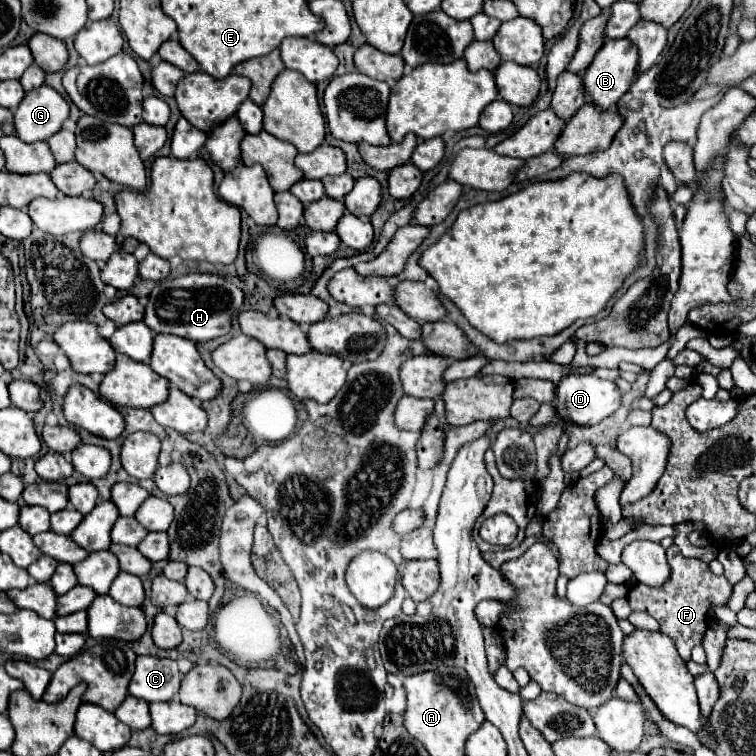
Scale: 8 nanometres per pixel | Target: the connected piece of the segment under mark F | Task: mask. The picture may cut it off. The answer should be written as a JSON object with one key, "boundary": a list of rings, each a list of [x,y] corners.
{"boundary":[[[671,546],[667,550],[667,562],[671,568],[671,576],[663,586],[653,588],[645,584],[635,584],[629,590],[627,600],[629,600],[631,610],[651,614],[661,624],[661,632],[667,634],[675,642],[679,656],[683,660],[689,660],[691,648],[701,644],[703,634],[707,630],[709,608],[715,604],[725,604],[733,592],[733,586],[727,582],[725,576],[715,576],[703,560],[683,558],[677,546]]]}

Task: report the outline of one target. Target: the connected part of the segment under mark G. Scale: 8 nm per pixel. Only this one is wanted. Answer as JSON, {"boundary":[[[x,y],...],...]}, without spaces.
{"boundary":[[[43,84],[37,90],[25,92],[21,104],[17,106],[15,118],[15,136],[27,144],[45,140],[61,130],[61,124],[69,116],[69,104],[65,98]]]}

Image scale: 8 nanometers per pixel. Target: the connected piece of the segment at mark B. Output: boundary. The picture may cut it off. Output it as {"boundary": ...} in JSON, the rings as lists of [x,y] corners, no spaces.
{"boundary":[[[605,40],[589,68],[583,72],[583,88],[585,96],[591,104],[601,110],[609,110],[617,104],[617,100],[627,92],[637,72],[637,48],[629,44],[629,40]]]}

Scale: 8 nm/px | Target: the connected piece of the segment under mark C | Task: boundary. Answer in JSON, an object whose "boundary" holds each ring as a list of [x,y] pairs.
{"boundary":[[[137,656],[135,674],[129,682],[129,694],[145,702],[167,702],[179,692],[181,672],[169,658]]]}

